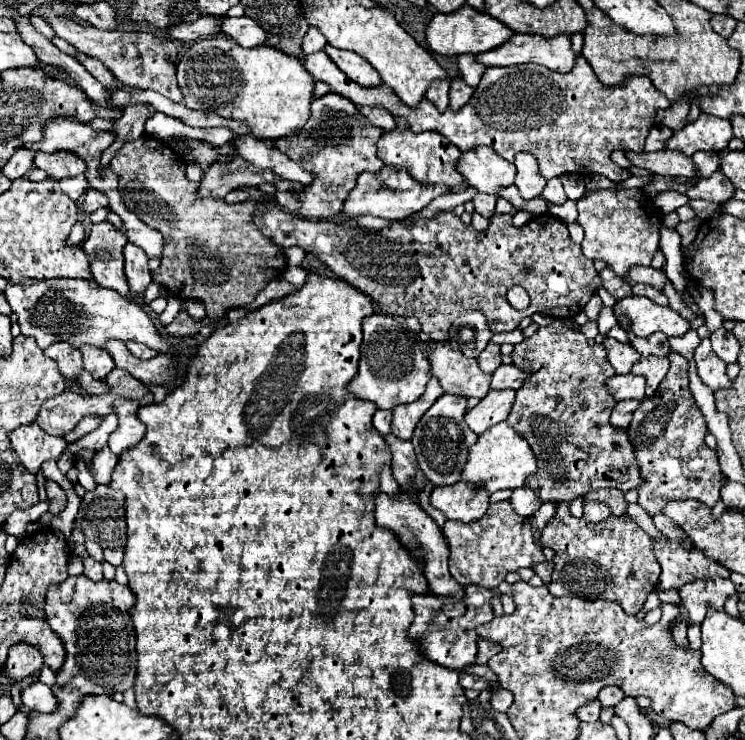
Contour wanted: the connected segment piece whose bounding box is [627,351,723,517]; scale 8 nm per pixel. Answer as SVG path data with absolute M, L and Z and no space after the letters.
M669 353L671 367L667 377L661 381L653 397L645 397L639 409L633 413L629 425L629 439L635 447L635 457L641 465L641 477L645 483L639 487L639 505L653 517L663 511L667 501L675 499L697 499L713 507L719 501L721 491L721 467L717 451L705 445L705 417L695 405L687 381L687 359L679 353Z

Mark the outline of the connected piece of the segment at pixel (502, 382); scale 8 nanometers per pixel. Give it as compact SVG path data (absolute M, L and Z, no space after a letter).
M501 365L493 373L491 389L521 389L523 381L529 377L529 371L523 371L515 365Z

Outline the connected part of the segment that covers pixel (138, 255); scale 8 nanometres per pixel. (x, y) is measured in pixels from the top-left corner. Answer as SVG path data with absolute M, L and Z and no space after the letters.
M127 243L123 253L125 253L125 275L129 281L129 289L135 293L143 293L151 283L151 271L147 267L149 259L141 251L141 247L133 243Z

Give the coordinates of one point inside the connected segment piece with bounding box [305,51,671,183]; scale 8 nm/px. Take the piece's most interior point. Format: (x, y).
(571, 123)

